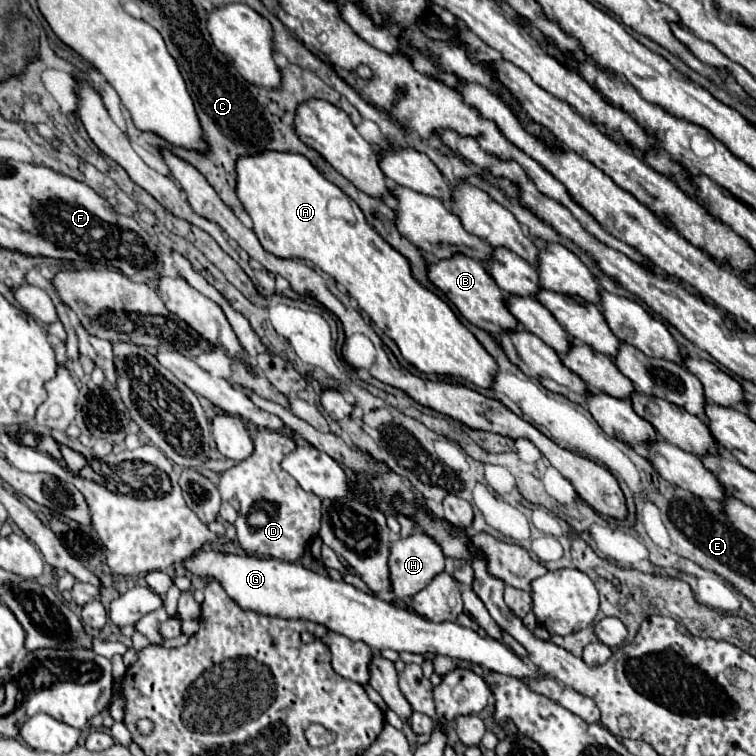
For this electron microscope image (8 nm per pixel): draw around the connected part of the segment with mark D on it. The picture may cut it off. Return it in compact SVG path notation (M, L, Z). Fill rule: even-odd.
M256 430L254 452L244 458L244 462L236 462L230 470L222 472L218 490L222 500L238 510L238 520L234 522L236 538L248 554L294 562L304 556L310 538L320 530L322 500L312 492L304 492L300 484L282 470L280 462L288 450L296 450L296 442L290 436L276 430Z

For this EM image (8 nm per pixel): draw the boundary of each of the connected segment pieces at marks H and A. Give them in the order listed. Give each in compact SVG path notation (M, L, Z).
M410 534L408 538L400 538L392 542L390 546L390 580L392 580L392 592L404 600L414 594L418 594L440 570L446 568L446 558L440 546L436 546L434 538L428 538L428 534Z
M264 150L236 160L236 194L254 222L260 244L280 258L304 258L340 282L370 320L392 338L402 356L424 374L462 376L478 388L490 388L496 362L458 320L452 308L412 278L410 262L368 226L362 210L350 200L354 222L328 214L330 198L348 198L326 180L302 154Z

